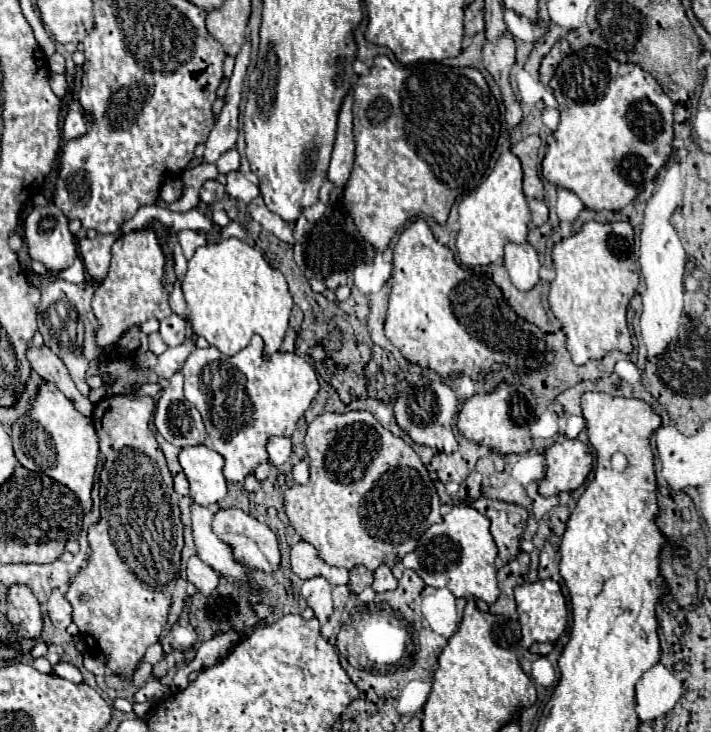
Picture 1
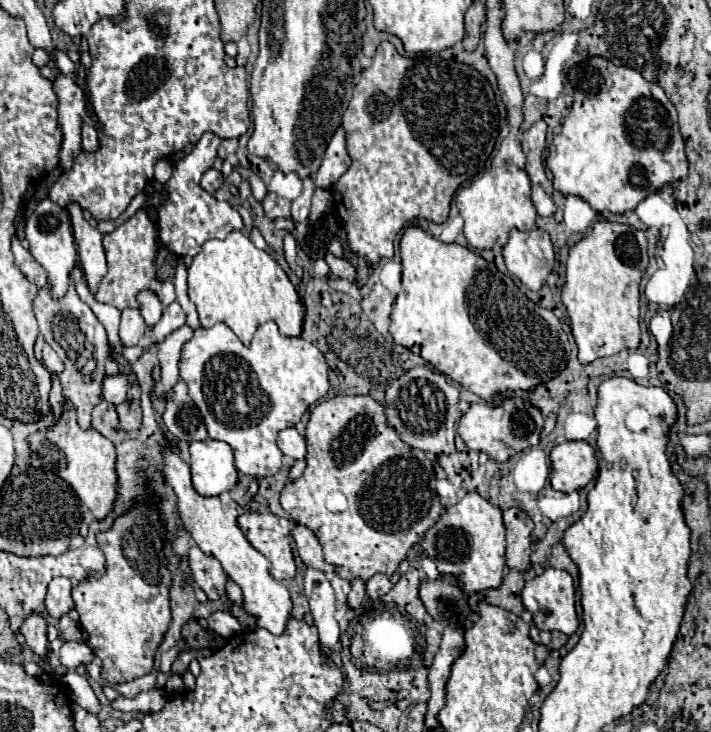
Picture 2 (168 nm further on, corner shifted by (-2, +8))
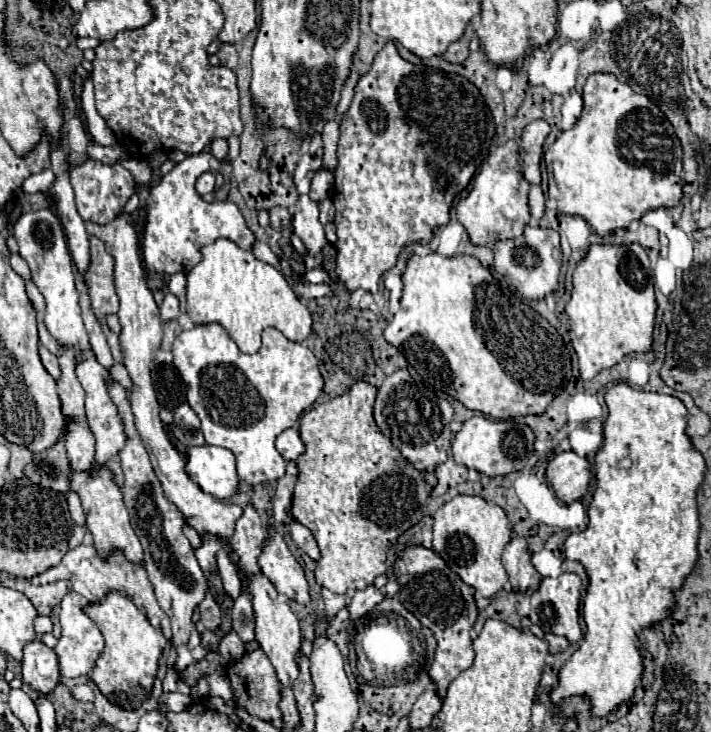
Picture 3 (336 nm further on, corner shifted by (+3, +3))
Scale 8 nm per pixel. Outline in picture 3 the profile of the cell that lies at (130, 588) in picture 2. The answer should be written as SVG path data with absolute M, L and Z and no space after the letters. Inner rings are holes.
M110 591L102 601L86 605L84 613L98 625L100 633L104 635L104 649L94 665L90 679L114 705L124 709L138 709L152 691L160 653L168 645L162 629L154 627L146 613L120 591Z

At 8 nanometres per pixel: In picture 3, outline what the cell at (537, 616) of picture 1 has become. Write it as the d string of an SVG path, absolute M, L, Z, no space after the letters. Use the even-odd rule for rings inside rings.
M562 573L560 577L544 577L540 581L540 587L530 595L530 621L538 625L544 633L554 633L566 637L570 643L576 643L582 637L580 625L578 625L578 603L580 603L580 589L582 581L574 573Z

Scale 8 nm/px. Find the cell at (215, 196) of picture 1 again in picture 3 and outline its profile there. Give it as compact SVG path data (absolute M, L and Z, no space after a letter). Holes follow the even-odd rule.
M206 171L204 175L198 177L198 181L196 181L196 191L198 191L200 195L206 195L206 193L212 193L212 191L214 191L214 175L212 175L210 171Z

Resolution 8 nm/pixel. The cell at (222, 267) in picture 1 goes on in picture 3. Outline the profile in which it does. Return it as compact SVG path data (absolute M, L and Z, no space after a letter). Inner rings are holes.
M218 239L202 247L202 261L188 273L186 297L188 315L194 325L220 323L242 353L252 355L260 349L260 333L264 327L276 327L286 339L296 343L302 343L312 329L310 311L298 301L284 275L230 239Z

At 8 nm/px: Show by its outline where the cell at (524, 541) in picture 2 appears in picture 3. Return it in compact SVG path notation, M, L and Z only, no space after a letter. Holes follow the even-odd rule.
M518 535L512 537L512 541L504 549L502 563L504 563L504 569L510 577L510 585L514 587L514 591L530 593L538 587L540 573L530 563L528 541L524 537L518 537Z

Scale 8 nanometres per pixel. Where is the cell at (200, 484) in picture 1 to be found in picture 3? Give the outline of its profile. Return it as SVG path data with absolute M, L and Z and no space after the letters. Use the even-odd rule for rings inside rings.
M214 445L190 447L186 473L204 493L214 495L216 499L230 499L236 493L236 463L228 449Z

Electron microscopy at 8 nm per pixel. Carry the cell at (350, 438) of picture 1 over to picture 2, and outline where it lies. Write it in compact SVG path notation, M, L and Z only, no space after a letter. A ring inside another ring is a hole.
M335 396L315 404L305 434L309 452L305 472L281 492L283 510L293 522L315 532L323 546L325 560L335 566L337 576L349 582L355 578L367 582L373 574L391 576L409 550L441 516L431 462L421 450L407 446L395 428L387 426L383 410L385 408L371 396Z

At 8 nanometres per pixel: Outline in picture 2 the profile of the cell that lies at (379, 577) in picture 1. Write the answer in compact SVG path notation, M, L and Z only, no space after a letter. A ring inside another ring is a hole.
M375 574L373 578L367 580L365 590L367 590L367 596L369 596L369 598L381 598L383 594L387 594L387 592L391 590L391 582L389 582L389 578L383 576L383 574Z

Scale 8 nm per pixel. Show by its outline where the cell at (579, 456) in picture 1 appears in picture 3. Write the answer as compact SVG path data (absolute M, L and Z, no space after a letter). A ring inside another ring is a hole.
M560 451L548 461L546 483L564 503L578 501L588 491L590 463L574 451Z

